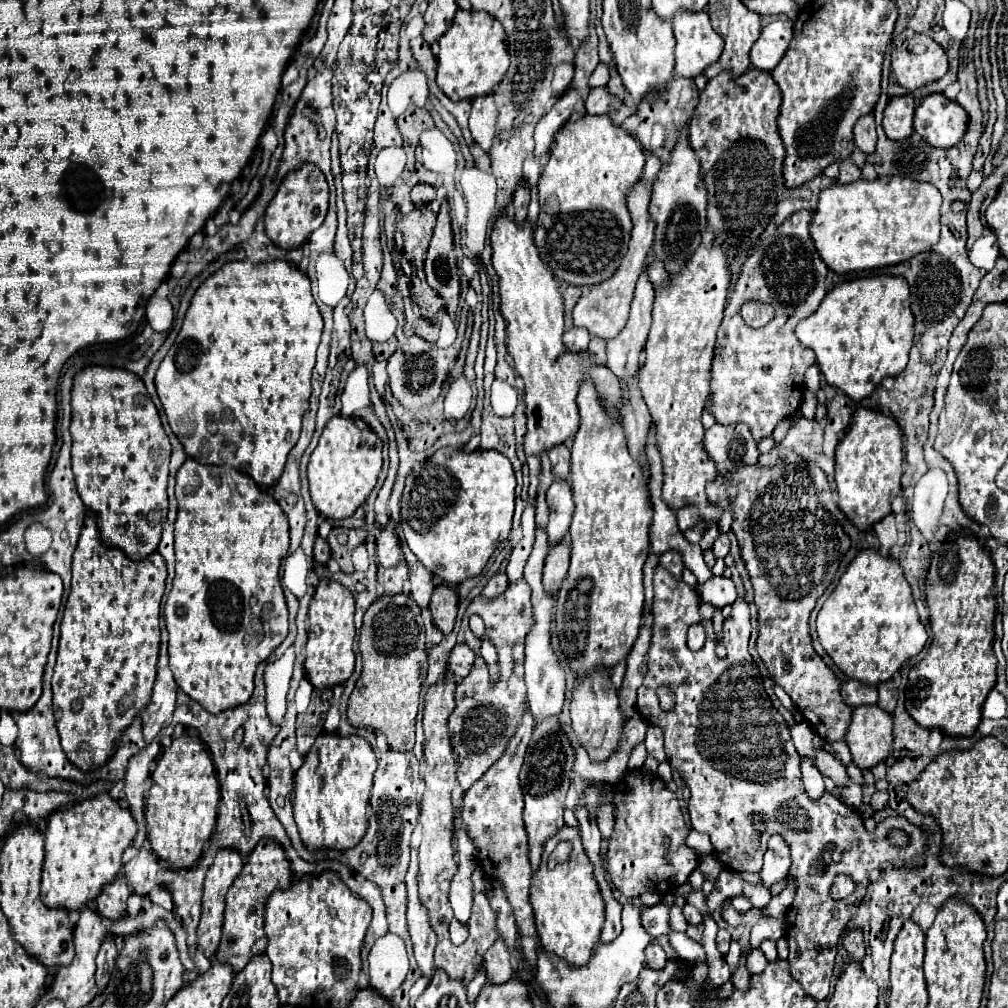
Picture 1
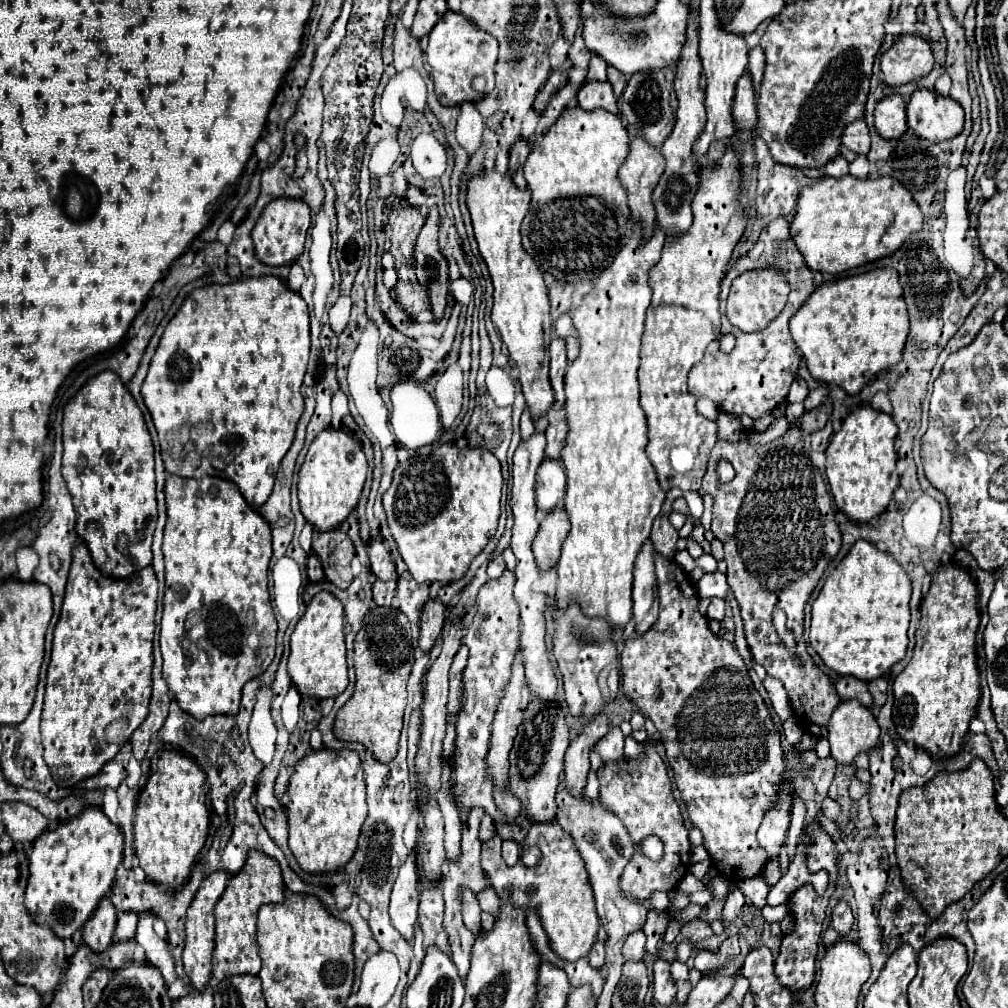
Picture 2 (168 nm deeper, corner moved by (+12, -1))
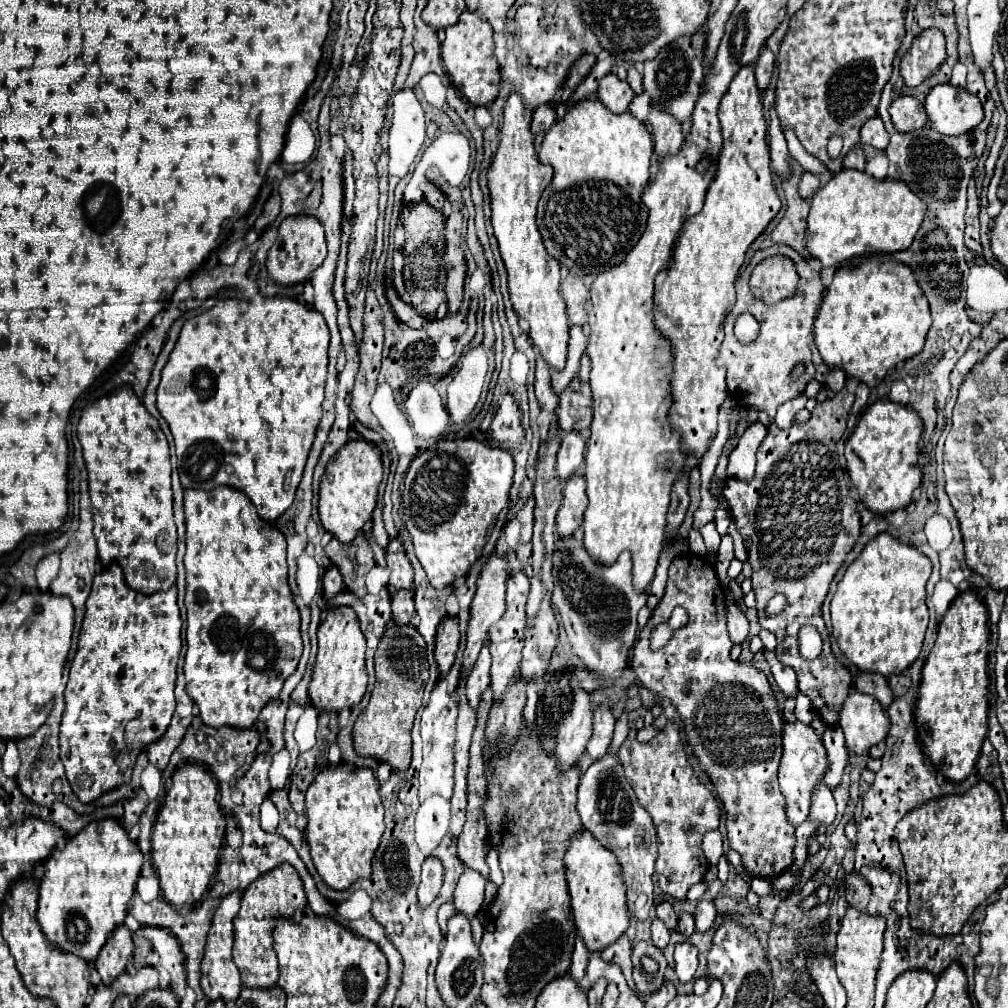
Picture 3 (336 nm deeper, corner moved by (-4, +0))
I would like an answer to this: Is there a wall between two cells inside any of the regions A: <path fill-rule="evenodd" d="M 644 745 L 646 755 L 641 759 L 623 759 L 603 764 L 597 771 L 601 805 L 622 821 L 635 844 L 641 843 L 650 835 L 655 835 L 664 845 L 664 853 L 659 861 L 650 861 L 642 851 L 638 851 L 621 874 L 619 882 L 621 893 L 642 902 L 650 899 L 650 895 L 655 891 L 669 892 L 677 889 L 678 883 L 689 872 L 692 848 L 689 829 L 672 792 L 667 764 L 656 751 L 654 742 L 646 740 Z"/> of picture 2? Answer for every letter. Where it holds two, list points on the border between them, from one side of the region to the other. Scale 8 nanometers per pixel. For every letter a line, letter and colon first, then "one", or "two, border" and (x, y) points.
A: one

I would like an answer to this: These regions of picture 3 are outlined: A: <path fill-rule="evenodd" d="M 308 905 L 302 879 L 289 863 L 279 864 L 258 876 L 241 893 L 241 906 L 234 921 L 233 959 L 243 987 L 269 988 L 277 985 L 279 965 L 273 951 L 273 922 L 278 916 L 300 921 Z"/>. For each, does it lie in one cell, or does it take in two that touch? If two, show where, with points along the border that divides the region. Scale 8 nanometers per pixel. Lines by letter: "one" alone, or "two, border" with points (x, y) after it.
A: one

